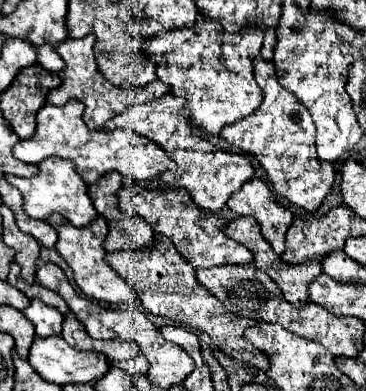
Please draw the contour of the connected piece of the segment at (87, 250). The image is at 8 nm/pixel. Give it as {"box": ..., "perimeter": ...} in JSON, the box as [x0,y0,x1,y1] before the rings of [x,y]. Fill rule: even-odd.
{"box":[47,214,135,304],"perimeter":[[[51,214],[51,218],[47,218],[47,222],[57,230],[59,234],[59,240],[55,244],[57,252],[65,258],[65,262],[71,266],[73,270],[73,278],[75,278],[75,284],[91,298],[97,298],[97,300],[103,300],[107,304],[127,304],[135,298],[135,290],[121,278],[121,274],[117,274],[115,270],[111,270],[111,266],[107,264],[105,256],[107,256],[107,250],[103,248],[103,240],[107,236],[107,222],[103,216],[97,216],[97,220],[87,226],[87,228],[75,228],[71,226],[65,218],[61,218],[59,214]]]}

